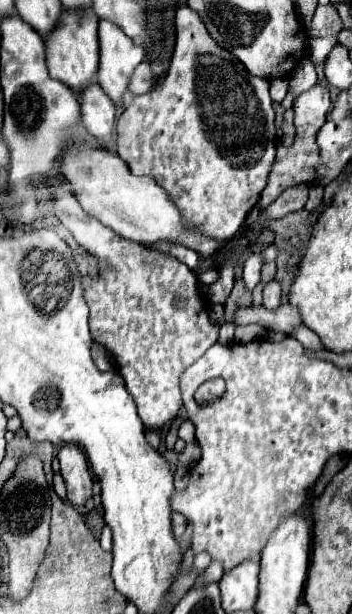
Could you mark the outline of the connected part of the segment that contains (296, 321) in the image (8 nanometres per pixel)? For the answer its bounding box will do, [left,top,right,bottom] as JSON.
[235,304,303,336]

